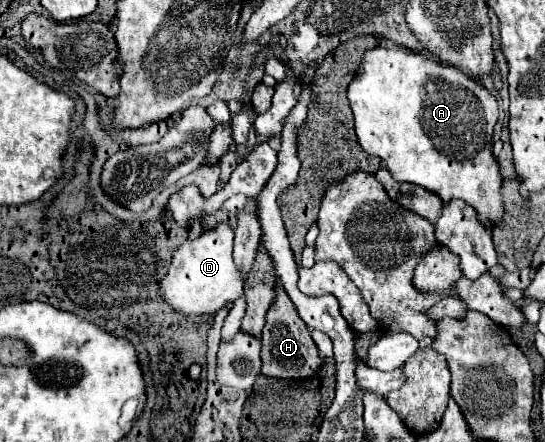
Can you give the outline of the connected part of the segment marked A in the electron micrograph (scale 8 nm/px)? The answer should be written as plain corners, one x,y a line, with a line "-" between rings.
379,46
363,56
359,72
349,84
349,102
361,148
371,156
379,156
395,180
419,184
437,194
445,204
455,198
465,200
477,210
477,218
485,226
499,226
503,222
503,178
493,156
497,100
485,86
453,66
441,66
425,54

